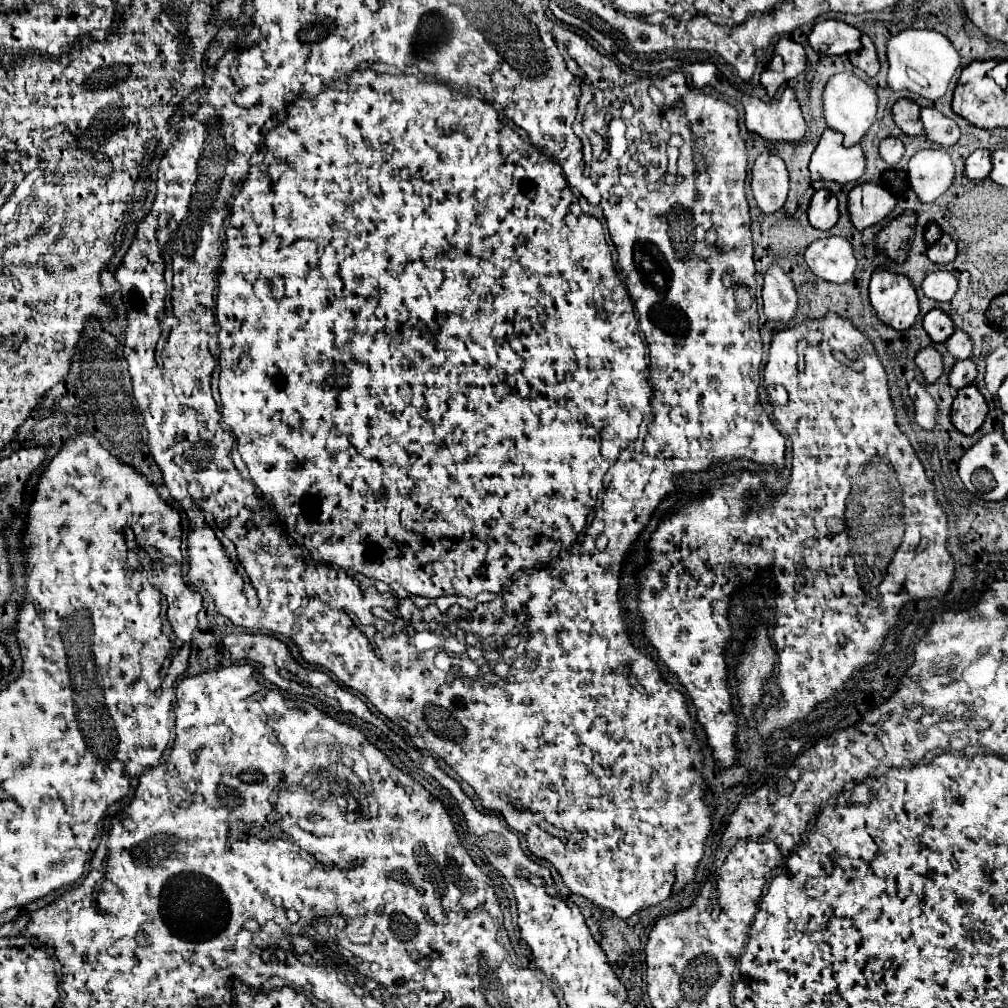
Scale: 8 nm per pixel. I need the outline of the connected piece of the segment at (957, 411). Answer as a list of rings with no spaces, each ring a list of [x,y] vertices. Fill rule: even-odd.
[[[967,386],[957,392],[951,410],[951,422],[961,434],[971,436],[983,424],[987,412],[989,408],[981,392],[975,386]]]

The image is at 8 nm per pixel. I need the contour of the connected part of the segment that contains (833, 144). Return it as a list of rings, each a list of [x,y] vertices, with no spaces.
[[[825,130],[809,162],[813,180],[831,180],[837,184],[857,182],[865,170],[865,156],[861,146],[845,148],[843,136]]]

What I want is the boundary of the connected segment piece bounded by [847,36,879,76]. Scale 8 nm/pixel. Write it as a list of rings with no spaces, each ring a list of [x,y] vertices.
[[[861,36],[861,44],[863,44],[861,50],[851,52],[847,56],[849,56],[851,64],[861,68],[867,76],[875,76],[879,72],[879,62],[877,62],[877,56],[875,56],[875,46],[873,46],[869,36]]]

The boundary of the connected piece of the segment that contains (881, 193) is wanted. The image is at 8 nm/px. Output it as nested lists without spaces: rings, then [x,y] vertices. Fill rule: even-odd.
[[[857,184],[847,196],[847,210],[851,224],[857,230],[865,230],[881,222],[895,208],[895,198],[879,184]]]

